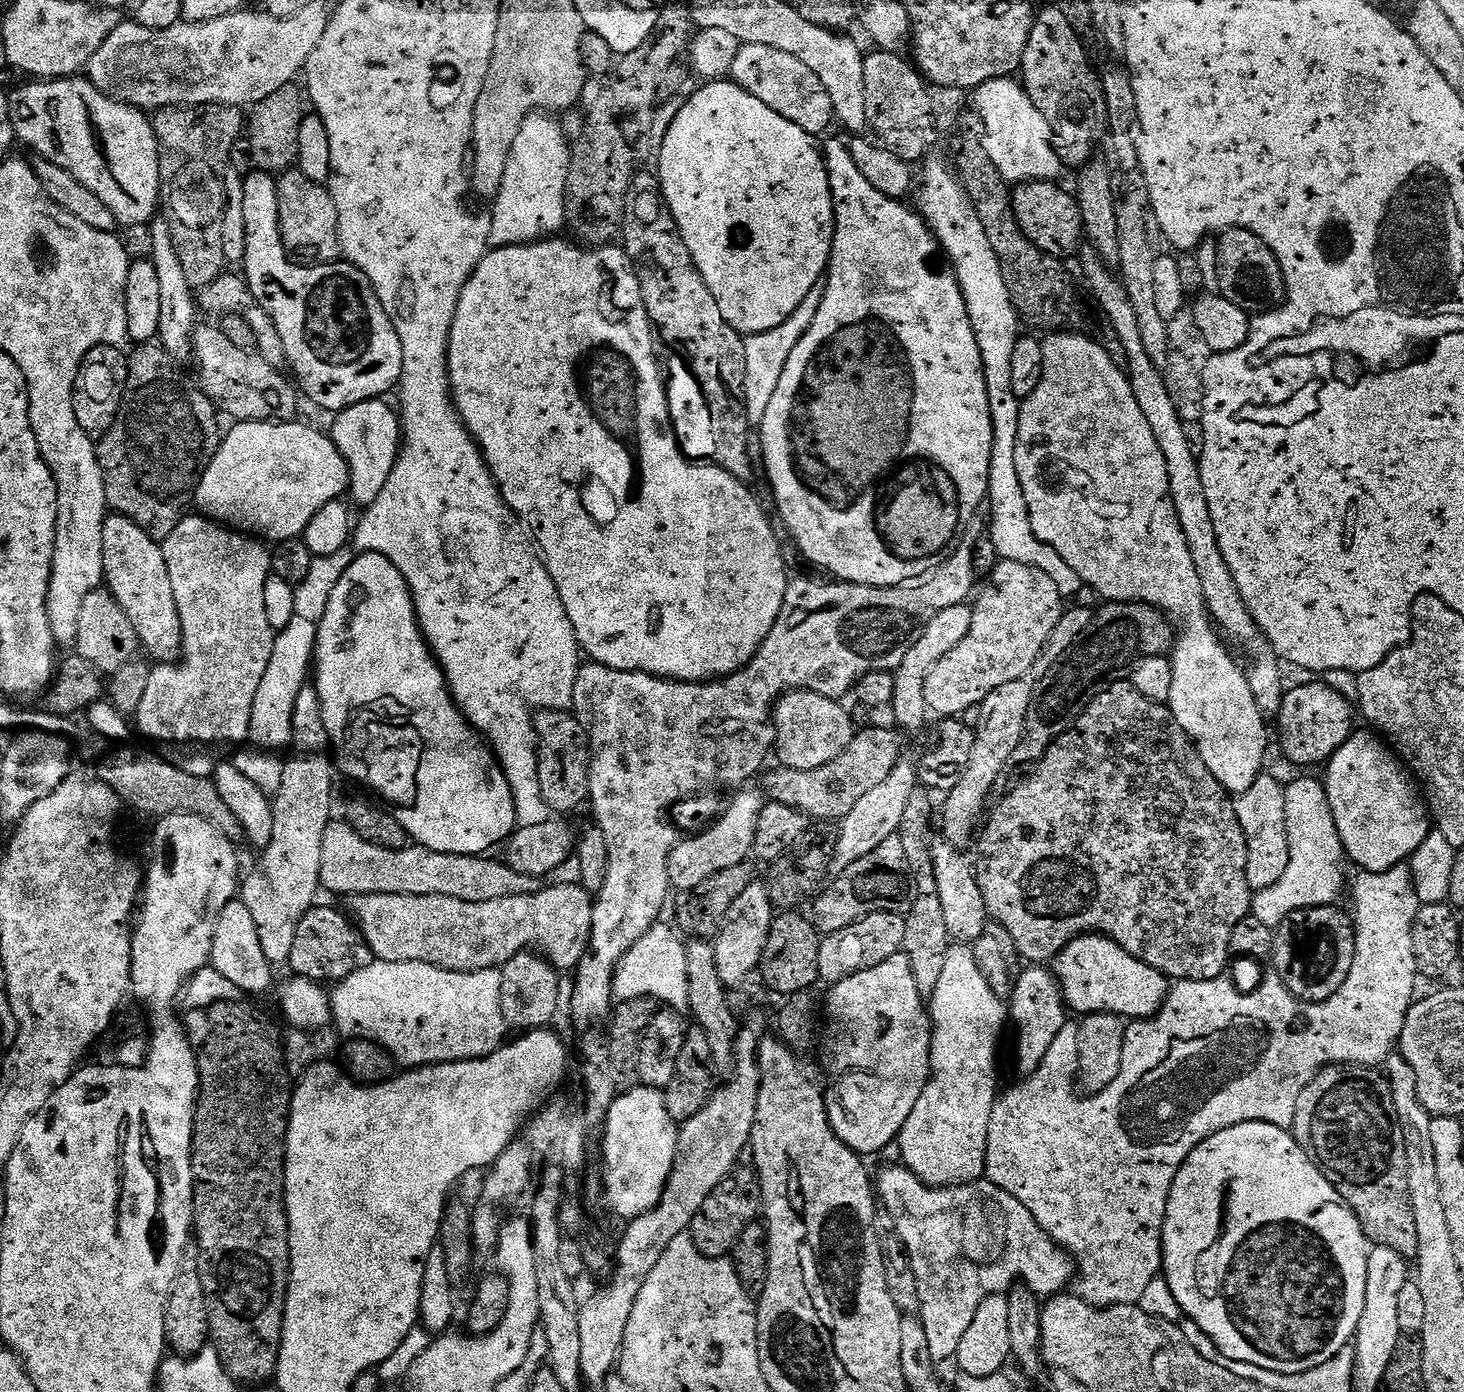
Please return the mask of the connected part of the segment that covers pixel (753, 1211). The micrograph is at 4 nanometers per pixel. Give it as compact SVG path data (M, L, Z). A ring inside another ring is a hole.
M737 1167L717 1186L710 1198L702 1202L702 1210L694 1218L690 1235L703 1256L727 1257L738 1242L738 1234L761 1215L760 1178L751 1167Z

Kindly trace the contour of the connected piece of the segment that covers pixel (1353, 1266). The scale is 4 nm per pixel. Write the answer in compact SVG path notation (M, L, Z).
M1242 1122L1238 1126L1230 1126L1230 1130L1218 1130L1203 1140L1178 1170L1164 1219L1162 1275L1170 1290L1174 1290L1174 1298L1178 1298L1181 1313L1187 1319L1198 1322L1226 1358L1234 1358L1234 1362L1251 1362L1254 1366L1262 1366L1262 1370L1274 1370L1278 1374L1302 1374L1302 1370L1314 1370L1314 1366L1330 1362L1330 1358L1334 1358L1334 1354L1338 1354L1338 1350L1355 1337L1362 1318L1362 1306L1366 1306L1369 1251L1370 1241L1364 1235L1358 1218L1348 1209L1338 1190L1334 1190L1334 1186L1330 1186L1328 1179L1322 1175L1320 1165L1306 1155L1302 1146L1298 1146L1291 1131L1266 1122Z

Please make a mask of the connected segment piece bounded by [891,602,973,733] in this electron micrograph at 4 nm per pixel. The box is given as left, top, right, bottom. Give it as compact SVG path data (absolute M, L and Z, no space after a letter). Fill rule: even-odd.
M968 602L942 610L930 621L930 626L926 626L926 634L918 638L918 643L894 669L894 698L891 705L896 723L905 733L923 730L924 723L927 722L928 716L930 717L930 709L926 702L926 678L930 678L930 670L934 670L934 666L938 666L938 662L942 662L942 658L950 654L950 650L954 650L954 646L958 646L958 642L962 642L966 634L970 634L972 610L973 605Z

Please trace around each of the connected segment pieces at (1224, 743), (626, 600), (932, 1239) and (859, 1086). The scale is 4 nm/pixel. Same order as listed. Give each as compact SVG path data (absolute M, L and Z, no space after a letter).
M1060 330L1049 340L1043 341L1044 345L1044 373L1042 382L1038 382L1038 390L1034 394L1023 397L1018 418L1018 446L1016 447L1016 465L1018 466L1018 480L1022 482L1022 492L1026 494L1026 504L1030 514L1030 524L1034 526L1034 532L1042 542L1054 546L1058 554L1070 567L1080 575L1083 583L1094 586L1098 594L1108 602L1114 600L1137 600L1143 604L1149 604L1159 608L1161 612L1178 620L1178 635L1174 640L1174 651L1170 656L1172 666L1172 685L1167 703L1172 710L1172 716L1186 730L1186 734L1196 748L1202 754L1202 762L1218 778L1218 782L1230 794L1239 794L1250 790L1254 782L1265 771L1264 755L1268 752L1268 728L1266 717L1258 710L1258 702L1254 702L1254 694L1250 694L1250 682L1245 669L1236 665L1234 657L1228 653L1229 645L1222 639L1213 619L1208 614L1208 604L1202 594L1202 581L1198 579L1198 570L1194 570L1194 558L1190 558L1190 546L1186 542L1186 534L1182 534L1182 526L1178 522L1178 514L1174 508L1172 495L1170 494L1170 474L1166 466L1166 458L1158 446L1158 438L1154 438L1154 430L1150 430L1150 422L1146 422L1146 414L1142 412L1142 406L1138 404L1138 398L1134 396L1131 379L1126 375L1125 369L1120 368L1115 359L1109 356L1108 349L1103 343L1097 342L1091 336L1071 336L1071 331Z
M549 238L549 239L546 239L546 240L536 240L536 241L534 241L534 242L533 242L533 243L532 243L532 244L519 244L519 245L518 245L518 246L506 246L506 247L505 247L505 248L493 248L493 249L491 249L491 250L489 250L489 252L488 252L488 253L486 253L486 255L485 255L485 256L483 256L483 258L482 258L482 259L481 259L481 260L480 260L480 261L479 261L479 262L478 262L478 266L477 266L477 267L476 267L476 269L475 269L475 270L474 270L474 274L473 274L473 275L472 275L472 277L470 277L470 278L469 278L469 279L468 279L468 281L467 281L467 282L466 282L466 286L465 286L465 287L464 287L464 289L463 289L463 290L462 290L462 298L458 298L458 306L457 306L457 307L456 307L456 309L455 309L455 310L454 310L454 322L453 322L453 323L452 323L452 325L451 325L451 326L450 326L450 338L449 338L449 339L448 339L448 384L449 384L449 385L450 385L450 386L451 386L451 388L452 388L452 403L453 403L453 404L455 404L455 405L456 405L456 411L457 411L457 412L459 412L459 413L460 413L460 419L461 419L461 420L463 420L463 421L464 421L464 426L465 426L465 428L467 428L467 429L468 429L468 432L469 432L469 433L470 433L470 435L472 435L472 439L473 439L473 440L475 440L475 442L476 442L476 444L477 444L477 445L478 445L478 447L480 447L480 450L481 450L481 452L483 452L483 454L484 454L484 461L485 461L485 462L486 462L486 463L487 463L487 464L488 464L488 468L489 468L489 469L490 469L490 471L491 471L491 472L492 472L492 477L494 477L494 478L495 478L495 479L496 479L496 484L497 484L497 485L498 485L498 486L499 486L499 488L500 488L500 493L501 493L501 494L502 494L502 498L503 498L503 499L504 499L504 503L505 503L505 504L508 504L508 505L509 505L509 506L510 506L510 510L511 510L511 511L512 511L512 512L513 512L513 514L514 514L514 515L516 515L516 516L518 516L518 517L521 517L521 518L526 518L526 524L527 524L527 527L528 527L528 528L529 528L529 529L530 529L530 535L531 535L531 537L532 537L532 539L533 539L533 540L535 540L535 541L536 541L536 546L537 546L537 548L539 548L539 549L540 549L540 555L541 555L541 556L543 556L543 557L544 557L544 565L545 565L545 566L546 566L546 567L548 567L548 573L549 573L549 574L550 574L550 578L551 578L551 579L552 579L552 581L553 581L553 582L554 582L554 586L555 586L555 587L556 587L556 589L557 589L557 590L558 590L558 594L559 594L559 595L560 595L560 597L561 597L561 598L562 598L562 606L566 606L566 614L567 614L567 615L568 615L568 617L569 617L569 618L570 618L570 626L574 626L574 634L575 634L575 635L576 635L576 640L577 640L577 642L579 642L579 643L580 643L580 647L581 647L581 649L582 649L582 652L583 652L583 655L584 655L584 656L585 656L585 657L587 657L587 659L588 659L588 660L589 660L589 661L592 661L592 662L595 662L595 663L597 663L597 664L601 664L601 665L602 665L602 666L606 666L606 667L607 667L607 668L613 668L613 669L614 669L614 670L626 670L626 671L627 671L627 672L645 672L645 673L646 673L646 674L650 674L650 675L651 675L651 676L660 676L660 677L662 677L662 679L663 679L663 680L691 680L691 681L693 681L693 682L703 682L703 681L705 681L705 680L715 680L715 679L717 679L717 678L723 678L723 677L726 677L726 676L729 676L729 674L731 674L731 673L732 673L732 672L736 672L736 671L737 671L737 670L738 670L738 669L739 669L739 668L744 668L744 667L746 667L746 666L747 666L747 665L748 665L748 663L750 663L750 661L752 661L752 659L753 659L753 658L754 658L754 654L755 654L755 653L756 653L756 652L757 652L757 650L759 650L759 648L760 648L760 647L761 647L761 646L762 646L762 642L763 642L763 641L764 641L764 639L765 639L765 638L766 638L766 634L770 634L770 630L771 630L771 629L772 629L772 627L773 627L773 626L774 626L774 622L775 622L775 621L776 621L776 619L777 619L777 618L778 618L778 614L779 614L779 613L780 613L780 611L781 611L781 610L782 610L782 602L783 602L783 601L784 601L784 599L785 599L785 598L786 598L786 590L787 590L787 589L788 589L788 585L789 585L789 583L790 583L790 575L789 575L789 576L788 576L788 572L787 572L787 570L786 570L786 569L784 569L784 556L783 556L783 554L782 554L782 553L780 553L780 544L779 544L779 542L778 542L778 541L776 541L776 532L775 532L775 530L774 530L774 529L772 529L772 524L771 524L771 522L770 522L770 521L768 521L768 516L767 516L767 514L766 514L766 513L764 513L764 508L763 508L763 506L762 506L762 505L760 505L760 504L759 504L759 502L758 502L758 501L756 501L756 496L755 496L755 494L754 494L754 493L752 493L752 492L751 492L751 490L750 490L750 489L748 489L748 488L747 488L747 487L748 487L748 486L749 486L749 485L748 485L748 484L747 484L747 483L745 483L745 481L743 481L743 480L739 480L739 478L738 478L738 477L736 477L736 476L734 476L734 475L732 475L732 473L730 473L730 472L728 472L728 471L727 471L727 470L726 470L726 469L724 469L724 468L721 468L721 467L720 467L720 465L719 465L719 464L713 464L713 463L711 463L711 462L697 462L697 461L694 461L694 460L689 460L689 459L688 459L688 457L687 457L687 455L685 455L685 453L683 453L683 452L681 452L681 451L680 451L680 443L679 443L679 442L678 442L678 441L676 441L676 431L674 431L674 429L673 429L673 428L672 428L672 415L671 415L671 414L670 414L670 410L669 410L669 409L668 409L668 389L667 389L667 388L666 388L666 387L665 387L665 380L664 380L664 379L663 379L663 377L661 377L661 376L660 376L660 370L661 370L661 366L660 366L660 361L659 361L659 360L657 360L657 359L656 359L656 355L655 355L655 354L654 354L654 346L653 346L653 345L652 345L652 339L651 339L651 338L650 338L650 321L649 321L649 320L648 320L648 311L647 311L647 310L646 310L646 307L645 307L645 306L643 306L643 300L642 300L642 290L641 290L641 289L640 289L640 280L639 280L639 279L638 279L638 277L637 277L637 276L636 276L636 270L635 270L635 267L634 267L634 265L633 265L633 263L632 263L632 261L631 261L631 260L629 260L629 258L628 258L628 253L627 253L627 251L625 251L625 249L624 249L624 248L623 248L623 247L620 247L620 246L581 246L581 245L580 245L580 244L579 244L579 243L576 243L576 242L573 242L573 241L572 241L572 240L571 240L571 239L568 239L568 240L569 240L569 241L568 241L568 240L560 240L560 239L561 239L561 238Z
M897 1166L897 1168L882 1169L880 1180L878 1176L874 1188L882 1201L882 1207L890 1210L890 1218L894 1222L896 1233L900 1236L900 1241L903 1242L904 1249L908 1252L910 1266L914 1266L914 1278L918 1278L918 1302L920 1303L918 1318L922 1322L922 1326L926 1326L926 1339L928 1346L930 1346L930 1358L934 1361L951 1361L955 1357L958 1342L962 1342L962 1334L966 1334L970 1322L974 1322L974 1310L978 1310L978 1306L986 1298L1005 1295L1013 1285L1021 1282L1040 1298L1051 1298L1063 1293L1065 1291L1064 1286L1070 1283L1071 1280L1073 1283L1074 1277L1077 1275L1078 1268L1072 1257L1044 1233L1042 1226L1038 1226L1034 1214L1030 1214L1030 1210L1026 1210L1026 1206L1022 1206L1022 1202L1018 1202L1018 1198L1014 1198L1014 1194L1006 1194L1006 1190L994 1186L986 1178L972 1180L969 1184L955 1184L949 1188L931 1188L930 1185L920 1181L909 1168Z
M901 954L894 958L886 958L882 966L874 966L870 970L862 970L842 982L831 985L828 996L828 1041L824 1048L828 1051L828 1068L826 1064L826 1076L830 1081L830 1095L827 1097L828 1117L830 1126L838 1138L853 1152L880 1152L888 1143L899 1137L902 1126L906 1126L906 1118L914 1110L918 1098L922 1098L922 1090L928 1084L928 1076L932 1072L932 1022L929 1009L926 1007L925 997L921 996L918 986L914 986L914 974L910 970L910 962L907 956Z

